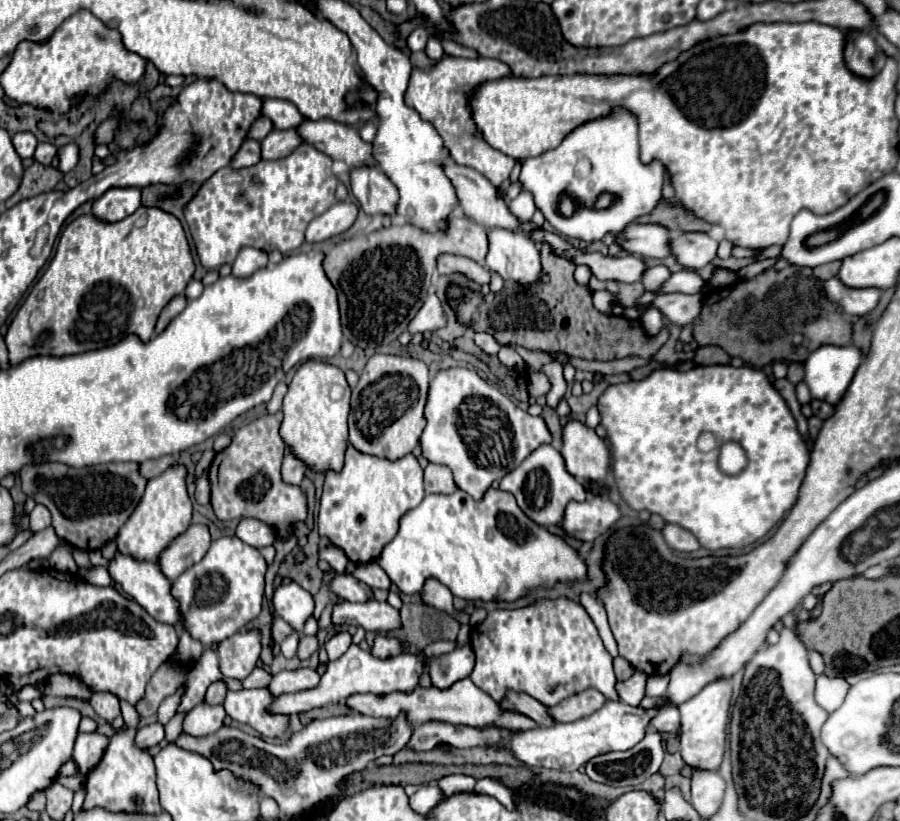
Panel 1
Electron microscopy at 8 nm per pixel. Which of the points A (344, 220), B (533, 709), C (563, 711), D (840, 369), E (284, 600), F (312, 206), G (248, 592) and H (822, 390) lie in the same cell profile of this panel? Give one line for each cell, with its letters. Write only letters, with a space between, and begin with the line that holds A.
A
B
C
D H
E
F
G

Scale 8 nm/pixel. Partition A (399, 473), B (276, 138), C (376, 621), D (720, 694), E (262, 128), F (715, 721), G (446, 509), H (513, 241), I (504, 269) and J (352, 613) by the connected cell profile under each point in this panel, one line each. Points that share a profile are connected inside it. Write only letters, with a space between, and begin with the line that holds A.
A
B
C J
D F
E
G
H I

